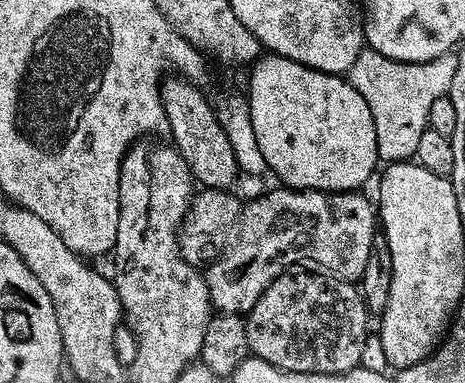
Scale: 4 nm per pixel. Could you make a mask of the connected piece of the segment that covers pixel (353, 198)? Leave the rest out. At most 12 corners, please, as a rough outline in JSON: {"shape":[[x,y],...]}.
{"shape":[[278,188],[244,205],[206,267],[211,305],[246,315],[316,262],[362,279],[377,233],[363,192]]}

